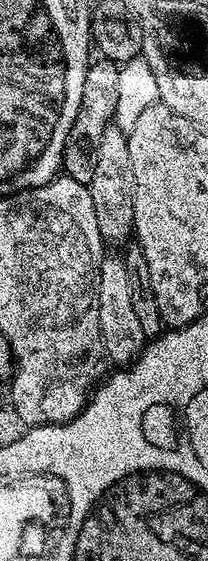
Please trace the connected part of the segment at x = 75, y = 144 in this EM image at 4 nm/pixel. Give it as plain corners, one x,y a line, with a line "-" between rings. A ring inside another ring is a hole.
101,58
100,63
89,62
86,73
86,85
82,93
82,103
78,105
78,115
70,125
70,133
64,146
63,174
69,175
74,181
87,185
94,177
94,165
98,165
96,150
98,141
102,141
102,133
113,122
118,105
118,75
120,68
109,59

